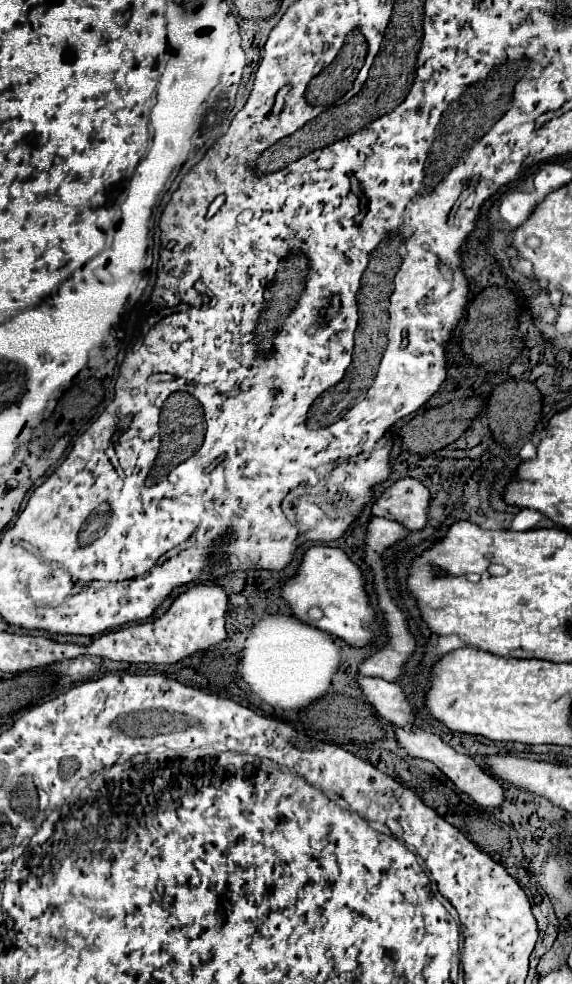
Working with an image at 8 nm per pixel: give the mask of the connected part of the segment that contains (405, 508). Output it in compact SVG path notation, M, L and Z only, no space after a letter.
M414 478L398 480L372 506L374 516L396 520L410 532L420 532L428 524L430 490Z

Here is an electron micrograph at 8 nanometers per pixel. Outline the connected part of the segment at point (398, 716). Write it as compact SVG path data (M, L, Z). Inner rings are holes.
M358 676L358 682L368 702L378 710L380 718L404 730L410 730L416 726L414 708L398 684L390 684L386 680L368 678L368 676Z

